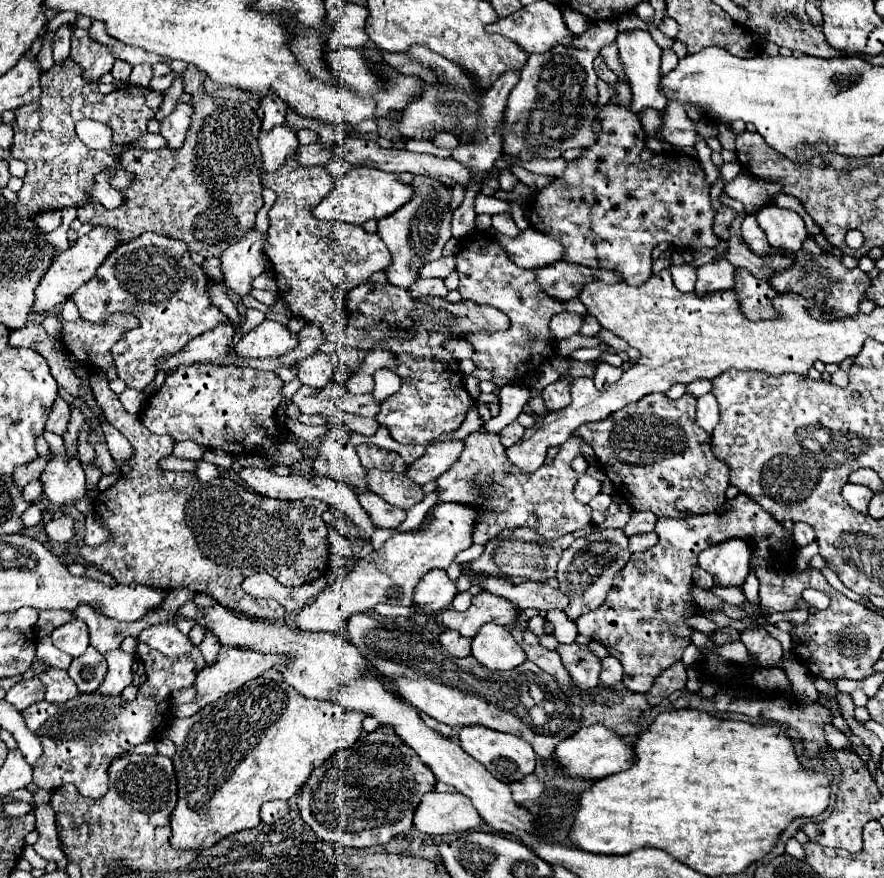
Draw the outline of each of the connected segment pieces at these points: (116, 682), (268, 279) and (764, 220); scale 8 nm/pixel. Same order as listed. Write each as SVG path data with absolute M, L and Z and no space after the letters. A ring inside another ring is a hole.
M116 648L106 654L108 676L104 684L98 688L100 694L120 694L132 682L132 662L134 656L126 654L122 648Z
M264 272L258 278L254 278L252 288L262 288L262 290L276 290L276 280L272 272Z
M766 204L760 212L754 212L754 216L774 248L784 248L786 252L798 252L802 248L802 240L808 232L804 220L794 210Z

